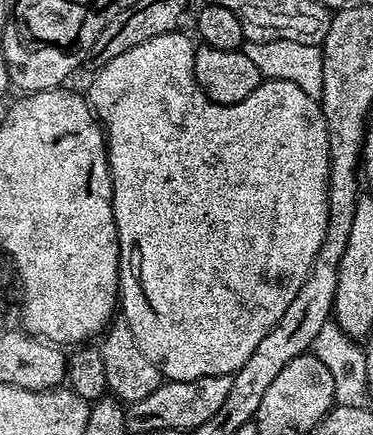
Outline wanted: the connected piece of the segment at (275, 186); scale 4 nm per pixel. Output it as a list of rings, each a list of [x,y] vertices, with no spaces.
[[[181,31],[149,37],[147,43],[139,43],[139,47],[131,47],[131,51],[123,51],[123,55],[115,55],[115,59],[111,59],[107,64],[96,70],[92,74],[93,82],[89,85],[89,93],[87,92],[87,100],[93,112],[96,113],[97,120],[101,122],[105,130],[105,150],[109,152],[109,174],[113,184],[113,214],[119,235],[119,283],[121,284],[119,309],[123,314],[123,320],[131,327],[131,335],[135,335],[135,343],[139,343],[139,351],[143,351],[143,355],[147,355],[147,359],[151,359],[151,363],[155,363],[155,367],[161,372],[162,378],[170,381],[195,380],[201,379],[203,376],[232,375],[236,373],[239,367],[243,367],[243,363],[247,363],[247,359],[251,359],[255,347],[259,347],[259,342],[268,335],[271,327],[275,327],[275,323],[279,323],[283,311],[287,311],[287,307],[291,307],[291,299],[295,299],[295,295],[299,295],[299,287],[303,287],[303,283],[311,271],[311,263],[315,263],[315,255],[319,255],[319,247],[325,241],[327,215],[329,214],[329,136],[327,135],[325,116],[321,110],[320,100],[307,95],[299,87],[295,87],[295,83],[265,79],[262,80],[259,87],[255,87],[255,91],[251,91],[251,95],[247,95],[247,99],[243,99],[234,105],[220,105],[203,92],[195,79],[192,58],[194,52],[195,45],[192,45],[181,34]]]

